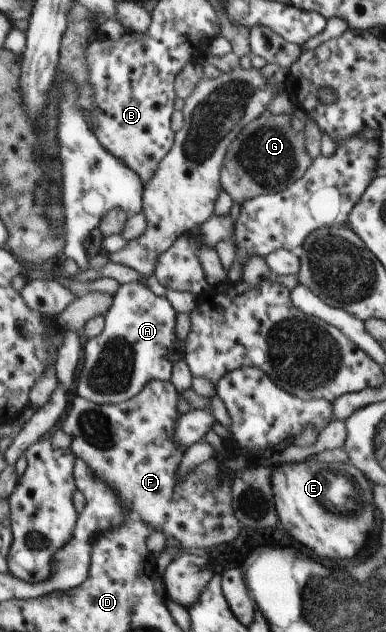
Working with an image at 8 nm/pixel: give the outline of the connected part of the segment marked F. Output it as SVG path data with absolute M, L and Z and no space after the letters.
M152 380L138 396L119 404L98 405L85 401L73 394L67 415L61 421L61 431L71 439L69 449L74 457L79 457L87 466L105 481L111 491L119 497L119 503L127 507L149 529L157 529L165 537L165 546L173 549L209 549L212 545L227 544L239 534L238 519L231 509L231 481L223 465L209 459L193 471L177 477L179 461L186 451L173 437L175 421L178 421L177 391L170 381Z

